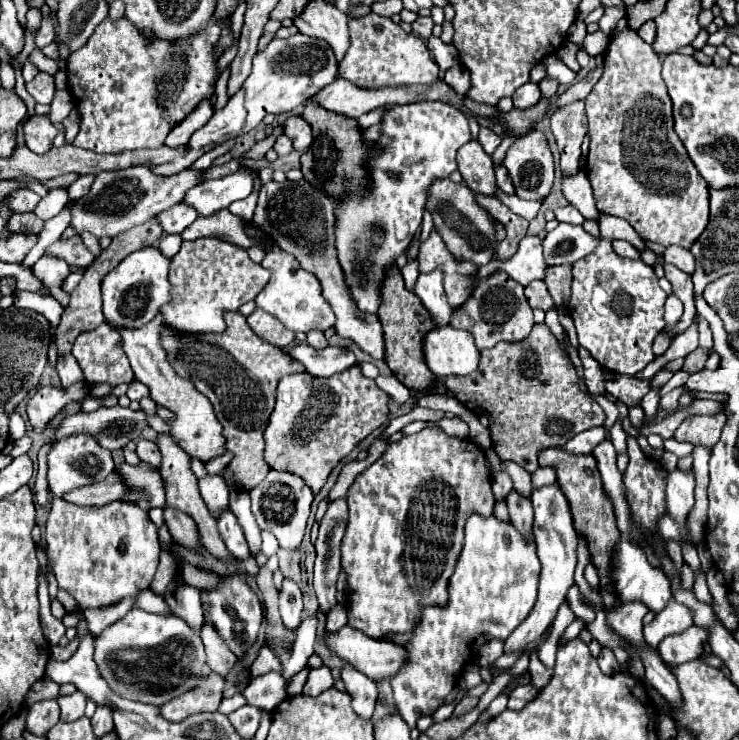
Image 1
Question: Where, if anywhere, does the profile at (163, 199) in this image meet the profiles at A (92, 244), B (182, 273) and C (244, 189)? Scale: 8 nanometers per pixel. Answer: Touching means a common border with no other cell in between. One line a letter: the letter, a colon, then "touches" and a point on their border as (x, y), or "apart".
A: touches (90, 233)
B: apart
C: touches (190, 189)

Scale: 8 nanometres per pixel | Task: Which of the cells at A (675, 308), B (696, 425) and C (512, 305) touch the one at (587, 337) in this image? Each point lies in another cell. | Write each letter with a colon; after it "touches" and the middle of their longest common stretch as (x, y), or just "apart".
A: touches (664, 311)
B: apart
C: apart

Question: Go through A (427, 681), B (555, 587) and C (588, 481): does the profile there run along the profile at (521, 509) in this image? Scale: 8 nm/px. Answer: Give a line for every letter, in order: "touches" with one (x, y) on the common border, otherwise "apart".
A: touches (518, 529)
B: touches (533, 516)
C: apart

